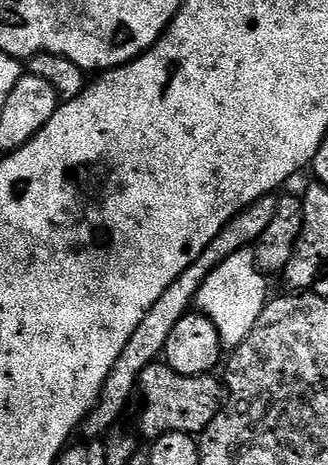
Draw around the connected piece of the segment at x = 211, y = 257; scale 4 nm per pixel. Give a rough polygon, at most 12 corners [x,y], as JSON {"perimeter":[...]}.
{"perimeter":[[258,198],[150,306],[84,417],[86,439],[107,437],[140,376],[193,311],[206,278],[251,249],[280,200]]}

